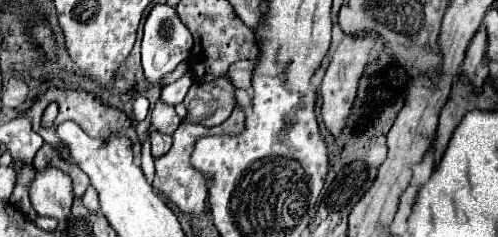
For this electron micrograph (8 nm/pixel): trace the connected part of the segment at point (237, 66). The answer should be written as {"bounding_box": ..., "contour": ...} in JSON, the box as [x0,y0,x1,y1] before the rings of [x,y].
{"bounding_box":[228,60,256,92],"contour":[[[252,60],[234,62],[234,66],[228,70],[228,76],[230,76],[230,80],[234,82],[236,88],[242,88],[242,90],[252,92],[252,72],[254,72],[254,64],[256,62],[252,62]]]}

